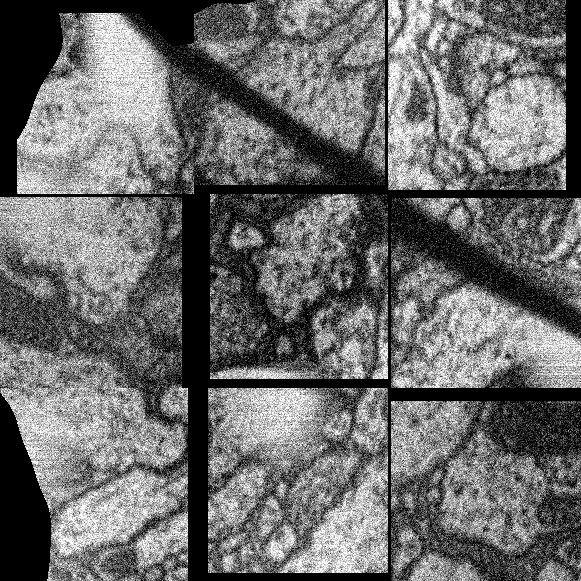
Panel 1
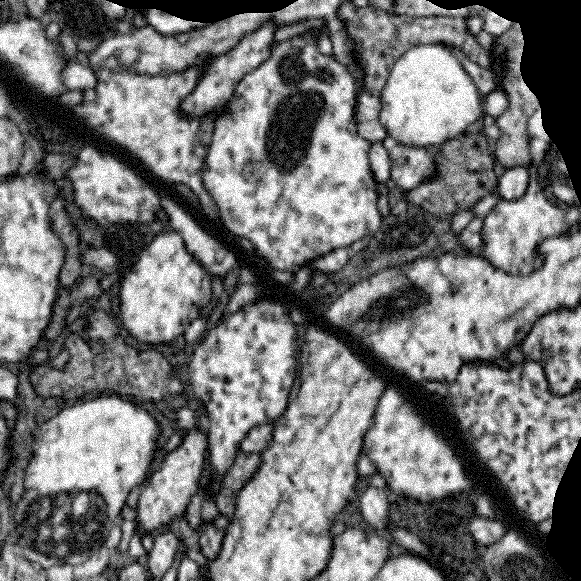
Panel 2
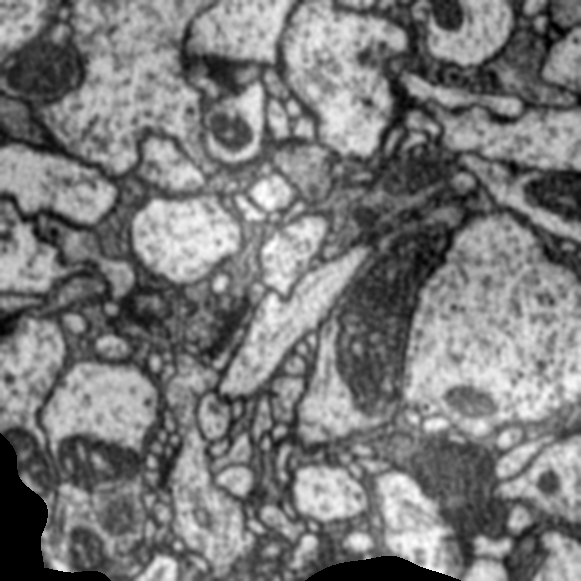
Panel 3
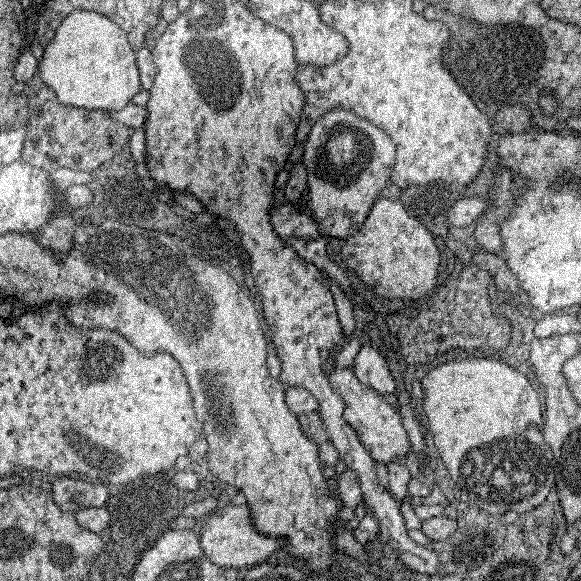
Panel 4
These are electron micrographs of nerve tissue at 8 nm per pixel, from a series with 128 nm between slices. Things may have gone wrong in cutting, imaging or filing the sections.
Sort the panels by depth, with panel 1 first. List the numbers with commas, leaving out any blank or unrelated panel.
1, 2, 4, 3

